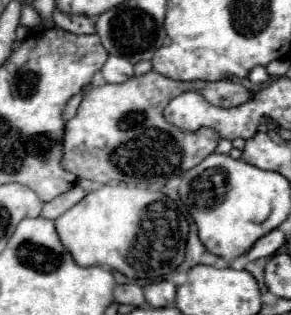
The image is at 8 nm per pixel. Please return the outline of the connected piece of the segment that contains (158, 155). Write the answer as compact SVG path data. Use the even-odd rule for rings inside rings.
M149 71L141 77L131 77L119 85L101 85L93 87L85 93L77 115L67 121L65 137L63 137L63 169L75 173L77 177L87 179L89 157L95 161L101 153L109 155L109 163L115 165L123 175L135 177L139 181L149 181L155 177L171 177L189 171L199 165L207 155L211 155L219 143L217 133L213 129L199 129L197 133L185 133L173 125L167 125L163 119L165 109L165 93L179 91L209 91L207 97L211 103L221 107L241 105L251 97L251 91L233 81L191 81L177 83L165 75Z

